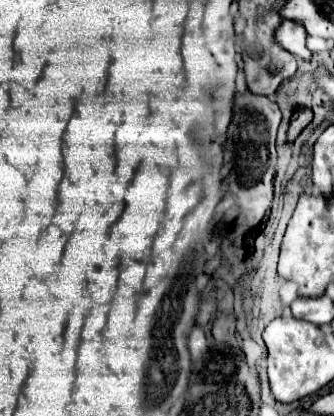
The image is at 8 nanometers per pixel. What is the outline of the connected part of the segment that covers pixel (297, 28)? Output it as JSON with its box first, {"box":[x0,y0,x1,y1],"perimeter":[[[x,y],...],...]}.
{"box":[275,21,311,61],"perimeter":[[[283,21],[281,27],[275,31],[275,39],[285,51],[307,61],[311,59],[311,51],[305,47],[305,37],[307,37],[305,29],[293,21]]]}

